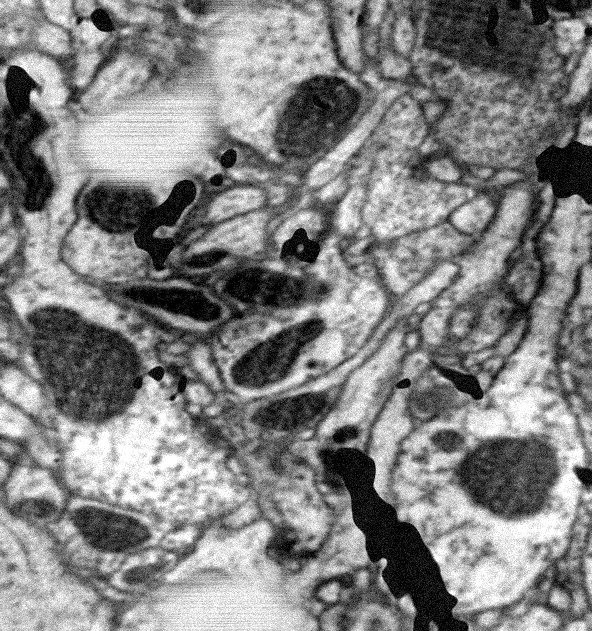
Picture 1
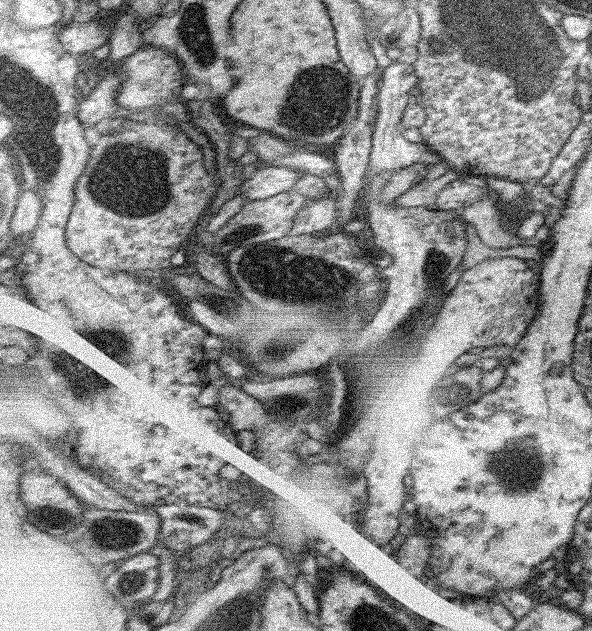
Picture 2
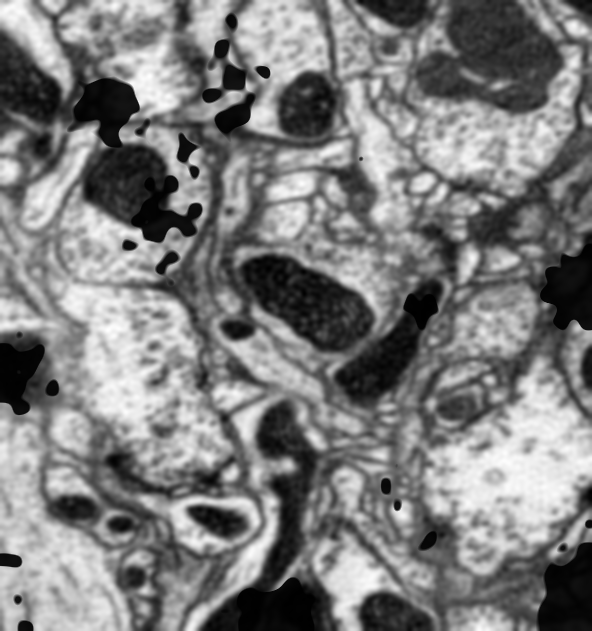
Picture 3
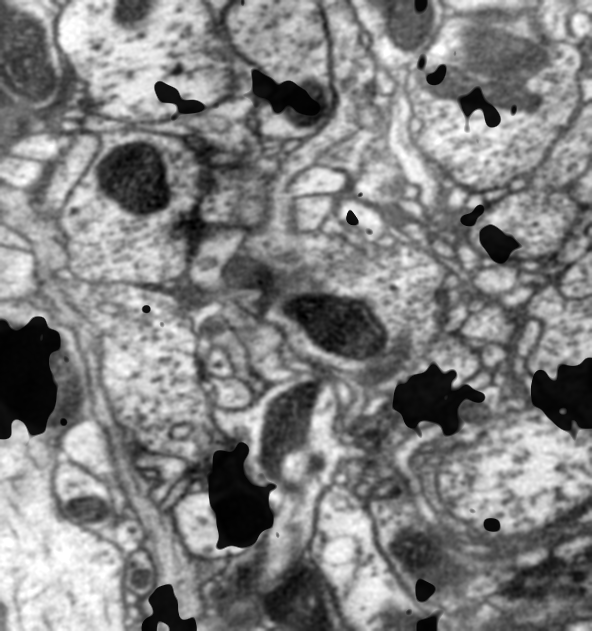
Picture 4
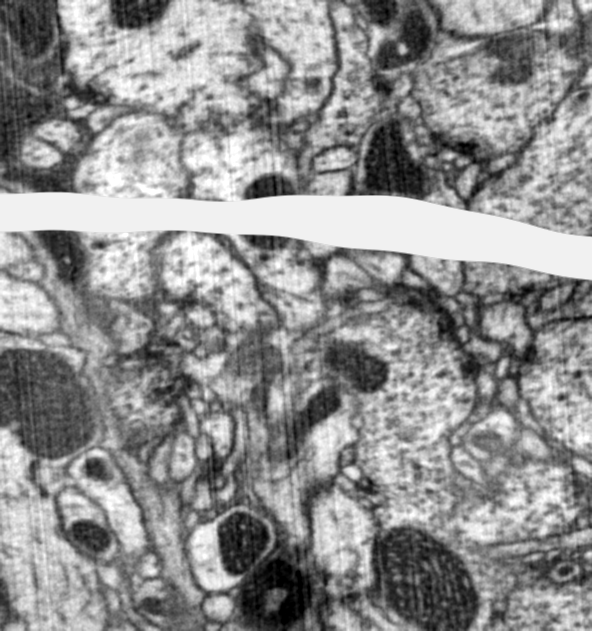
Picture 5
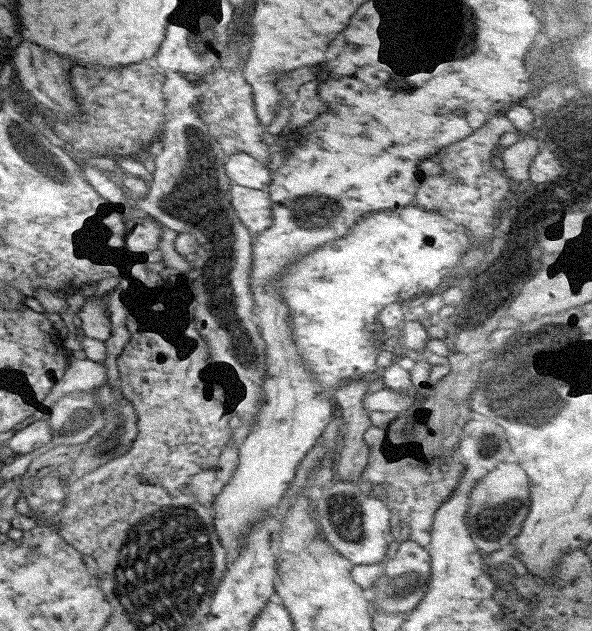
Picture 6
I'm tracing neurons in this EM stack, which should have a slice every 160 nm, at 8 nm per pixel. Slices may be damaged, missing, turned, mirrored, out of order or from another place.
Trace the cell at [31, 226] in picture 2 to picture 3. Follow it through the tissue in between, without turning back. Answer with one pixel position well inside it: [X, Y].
[41, 206]

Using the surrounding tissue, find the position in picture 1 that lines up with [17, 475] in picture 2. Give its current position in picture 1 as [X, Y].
[21, 467]

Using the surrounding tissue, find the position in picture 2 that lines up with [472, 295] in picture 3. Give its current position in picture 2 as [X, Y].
[479, 283]

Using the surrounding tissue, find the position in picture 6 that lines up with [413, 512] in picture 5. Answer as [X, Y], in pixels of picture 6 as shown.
[176, 492]

